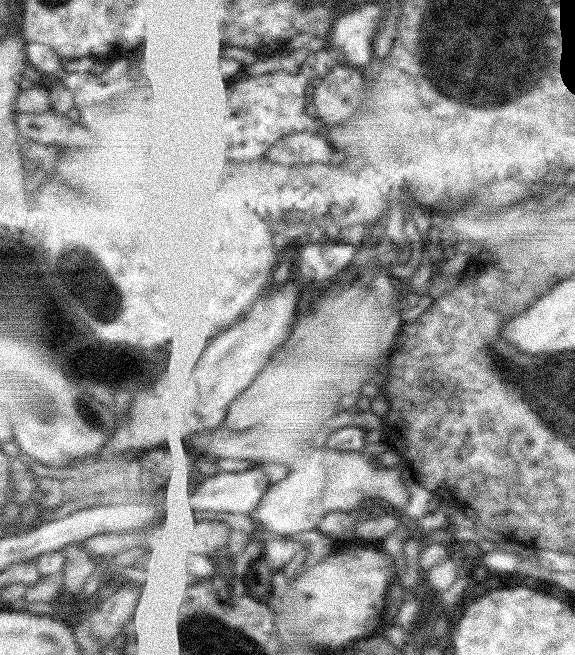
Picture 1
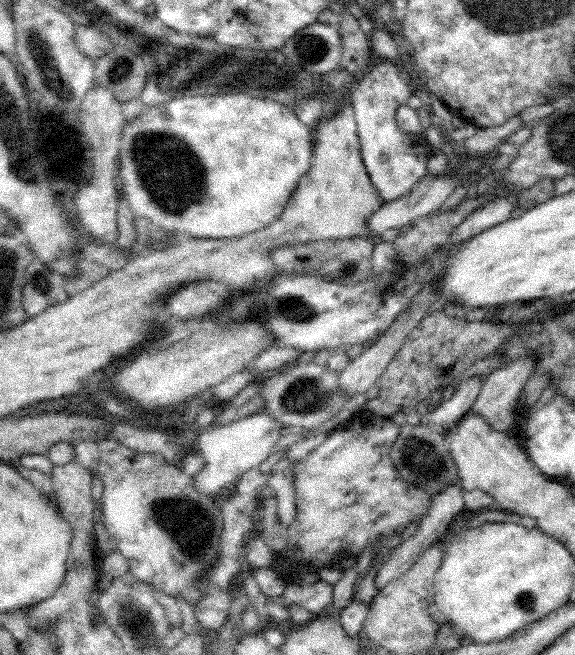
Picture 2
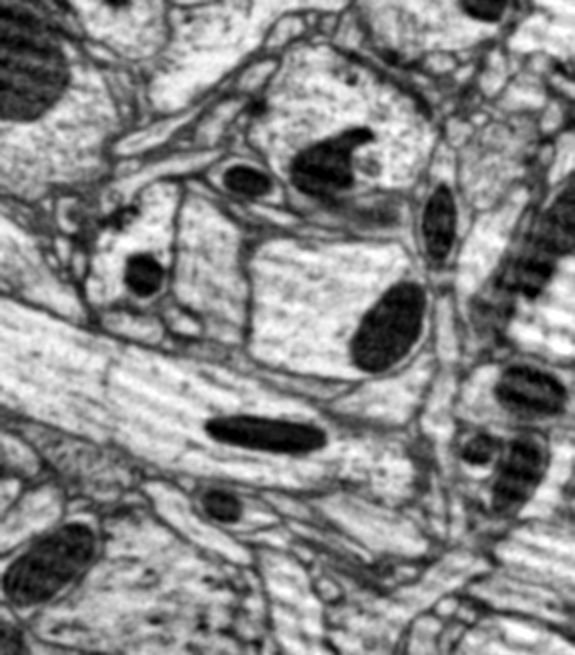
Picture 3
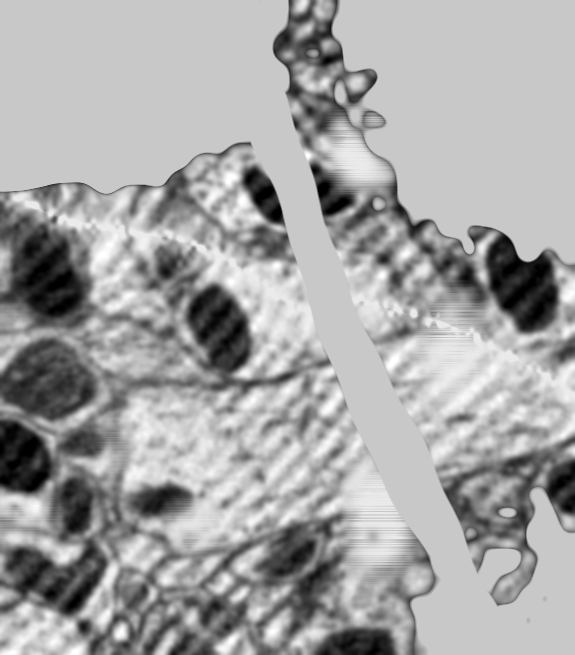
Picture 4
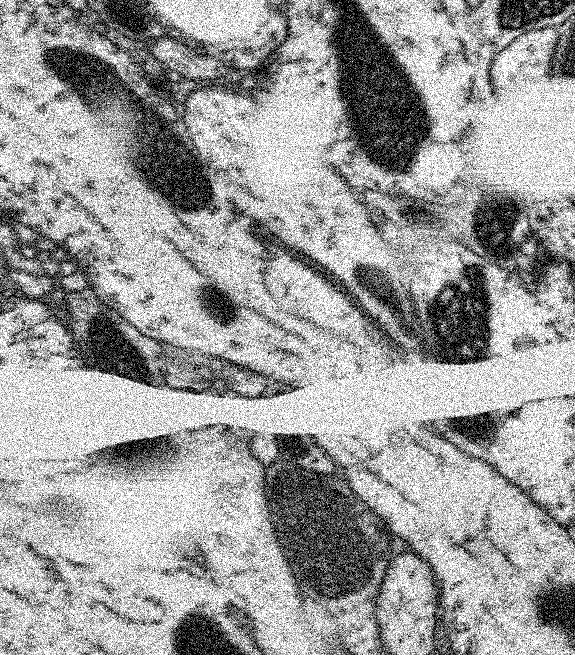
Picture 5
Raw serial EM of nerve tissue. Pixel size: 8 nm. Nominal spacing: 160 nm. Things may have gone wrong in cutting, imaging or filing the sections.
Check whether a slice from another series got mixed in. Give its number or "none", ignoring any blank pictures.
5

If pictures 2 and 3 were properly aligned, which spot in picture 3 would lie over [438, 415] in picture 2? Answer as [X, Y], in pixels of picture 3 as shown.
[49, 513]

